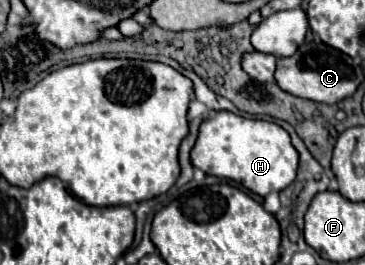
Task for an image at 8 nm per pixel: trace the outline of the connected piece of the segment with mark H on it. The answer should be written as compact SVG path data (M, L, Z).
M216 111L202 121L196 145L190 151L190 161L208 175L232 179L252 193L266 197L272 191L282 191L294 181L298 151L292 147L290 135L272 121L246 119L230 111Z

